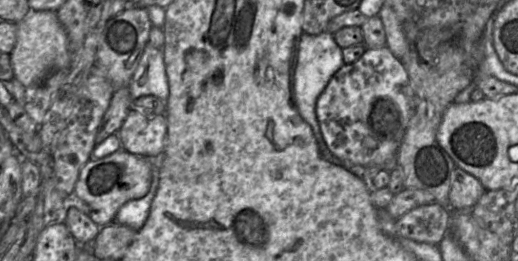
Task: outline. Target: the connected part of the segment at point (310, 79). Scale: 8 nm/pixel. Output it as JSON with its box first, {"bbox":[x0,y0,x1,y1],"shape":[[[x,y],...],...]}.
{"bbox":[293,32,373,179],"shape":[[[323,32],[318,35],[309,35],[307,33],[302,33],[296,53],[296,62],[294,65],[294,71],[293,71],[293,95],[294,95],[294,101],[296,104],[296,107],[299,111],[299,114],[301,117],[311,126],[312,131],[314,133],[314,136],[317,140],[317,143],[319,145],[319,149],[321,151],[321,154],[328,159],[329,161],[333,161],[336,163],[341,164],[342,166],[348,168],[350,171],[355,173],[356,175],[362,176],[364,179],[368,179],[370,175],[373,173],[372,169],[367,169],[362,166],[354,166],[349,163],[341,163],[335,160],[335,158],[331,155],[329,150],[327,149],[325,142],[323,140],[319,122],[316,117],[316,102],[321,93],[326,88],[327,84],[329,83],[332,76],[344,65],[343,58],[342,58],[342,48],[339,47],[339,45],[336,43],[333,34]]]}

